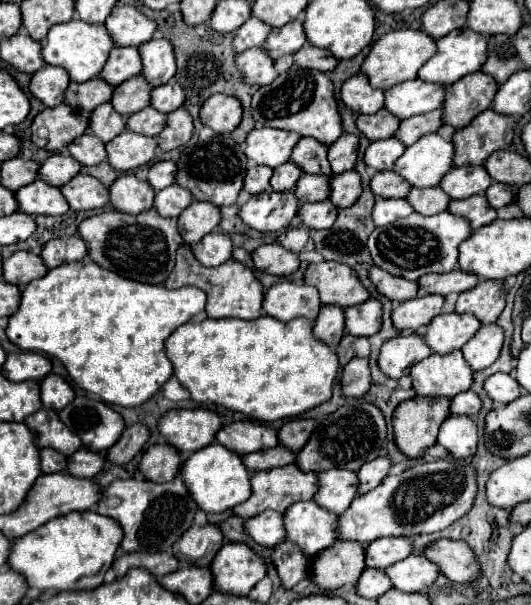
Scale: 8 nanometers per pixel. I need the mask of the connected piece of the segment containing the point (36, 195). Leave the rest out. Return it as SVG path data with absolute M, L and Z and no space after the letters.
M34 180L32 184L20 188L16 192L18 210L30 216L62 216L68 212L68 202L62 198L60 190L44 184L42 180Z

